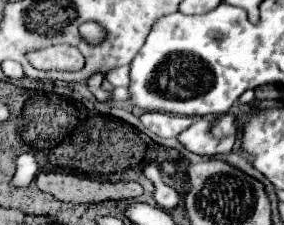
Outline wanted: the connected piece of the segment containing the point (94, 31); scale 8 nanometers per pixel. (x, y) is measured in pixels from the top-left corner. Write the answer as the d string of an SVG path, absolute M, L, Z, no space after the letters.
M84 23L84 25L80 27L80 33L82 33L82 37L84 37L88 43L98 43L98 41L104 37L104 29L102 29L100 25L96 25L96 23Z

